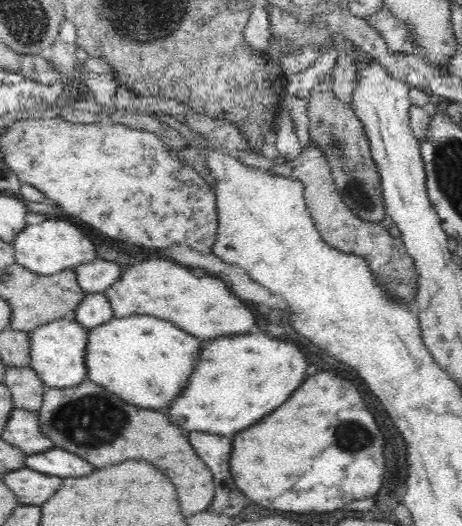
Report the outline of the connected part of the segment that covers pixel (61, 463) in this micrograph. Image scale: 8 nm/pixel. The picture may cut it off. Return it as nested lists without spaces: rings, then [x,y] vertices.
[[[62,448],[47,449],[25,457],[25,467],[58,477],[82,477],[92,471],[92,465],[82,457]]]

